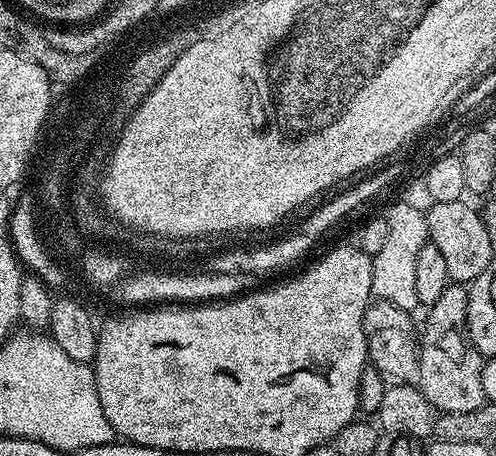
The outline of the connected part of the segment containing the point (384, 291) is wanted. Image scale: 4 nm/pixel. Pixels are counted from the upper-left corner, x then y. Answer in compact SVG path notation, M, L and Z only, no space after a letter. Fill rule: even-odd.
M396 202L388 211L383 215L386 220L386 244L382 247L382 252L372 255L372 293L377 299L389 302L396 308L402 310L407 310L409 312L415 311L417 307L420 306L420 301L418 300L418 275L415 274L415 270L418 269L418 252L422 252L422 248L426 245L428 241L428 216L423 209L419 210L412 202Z

